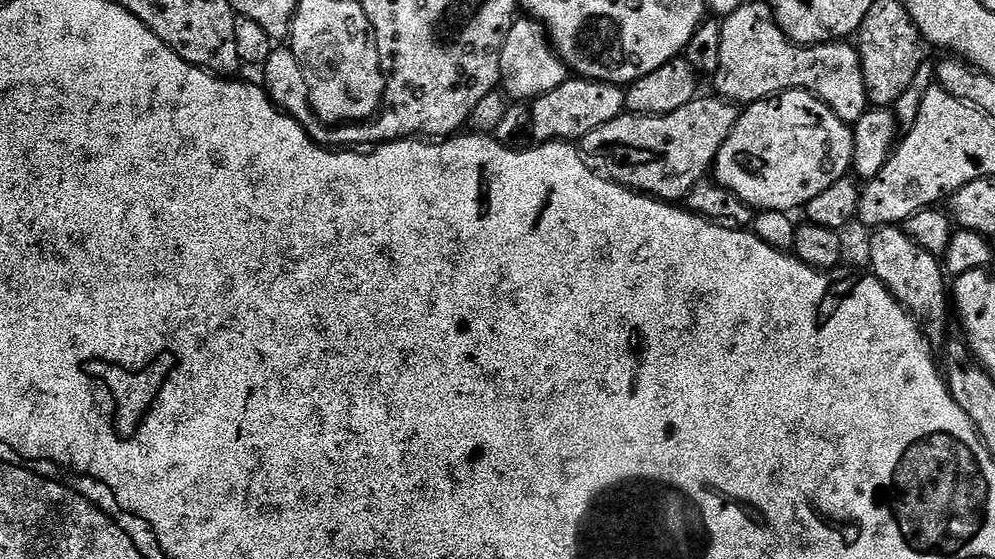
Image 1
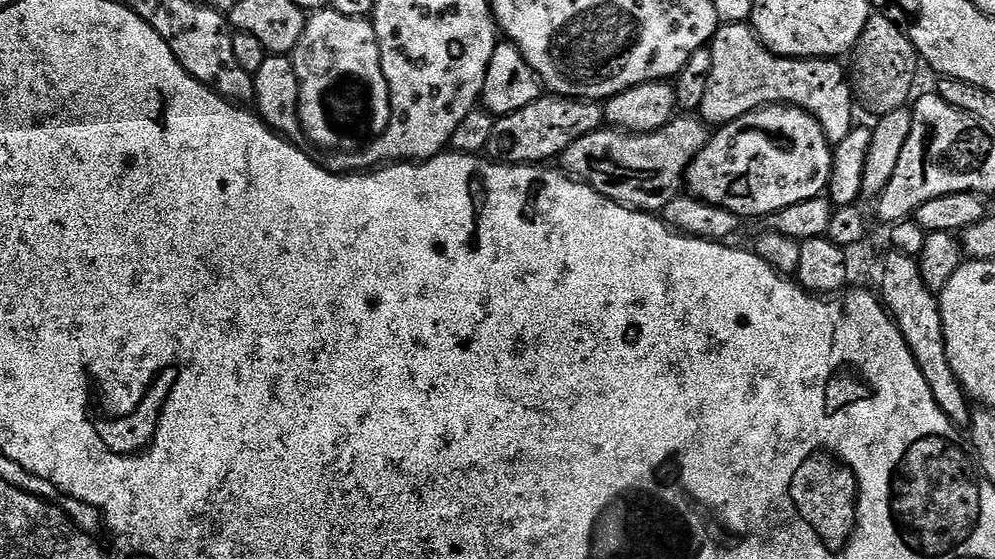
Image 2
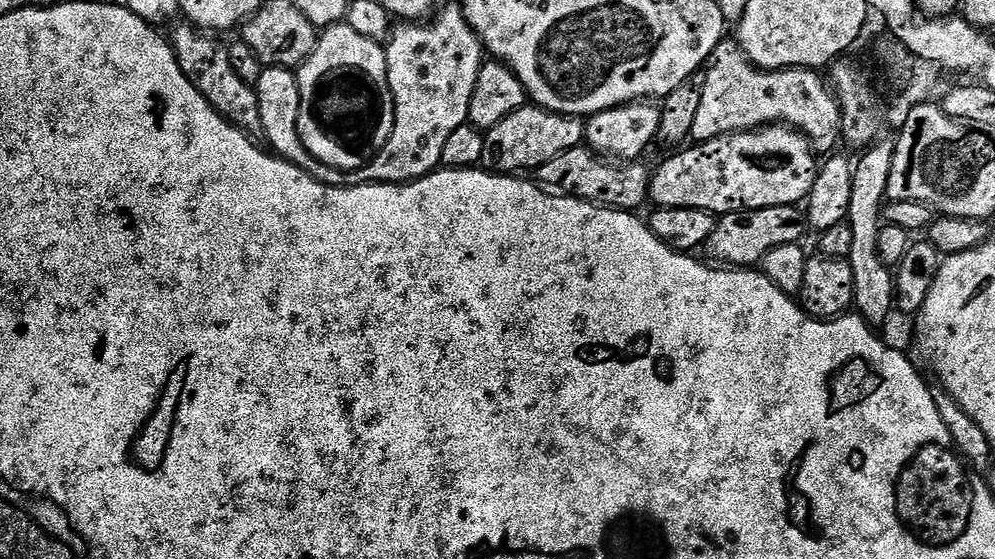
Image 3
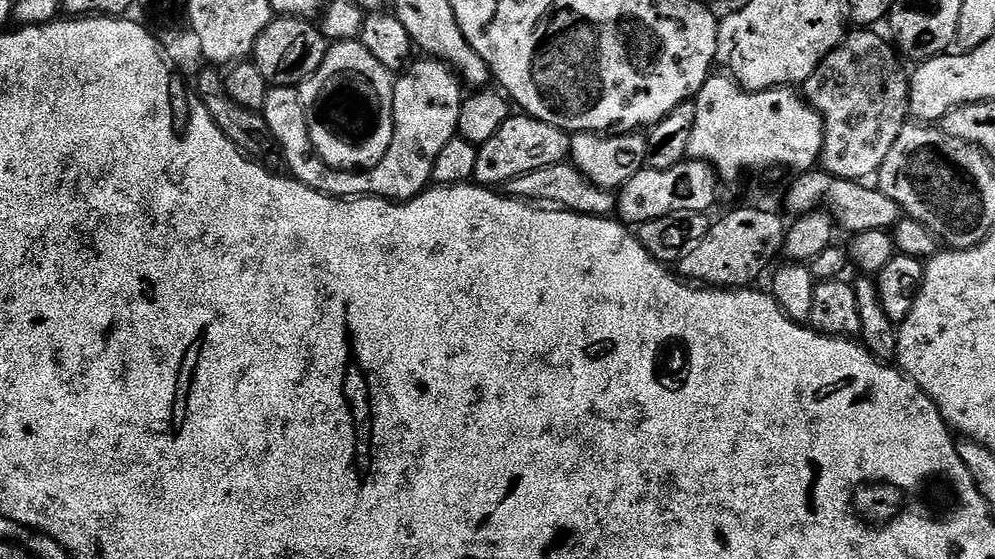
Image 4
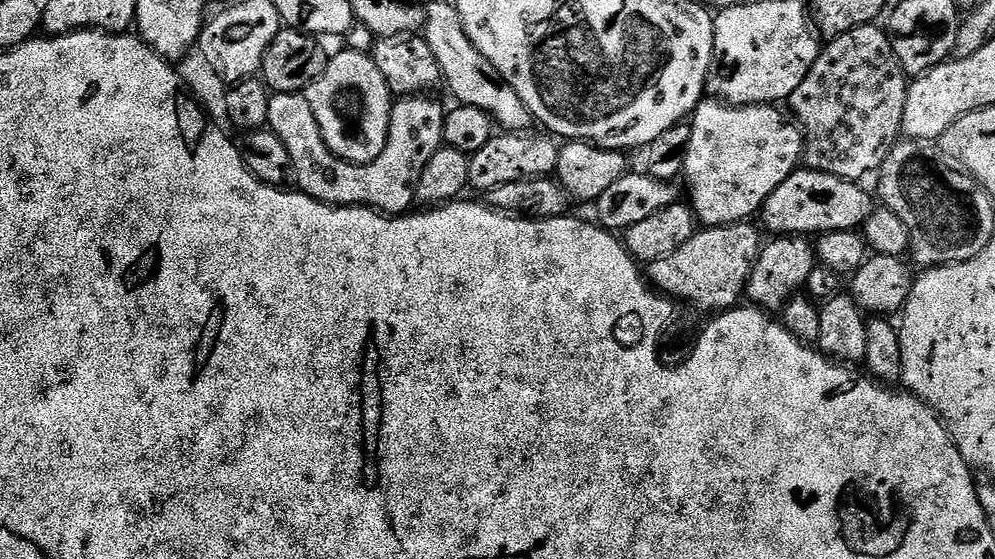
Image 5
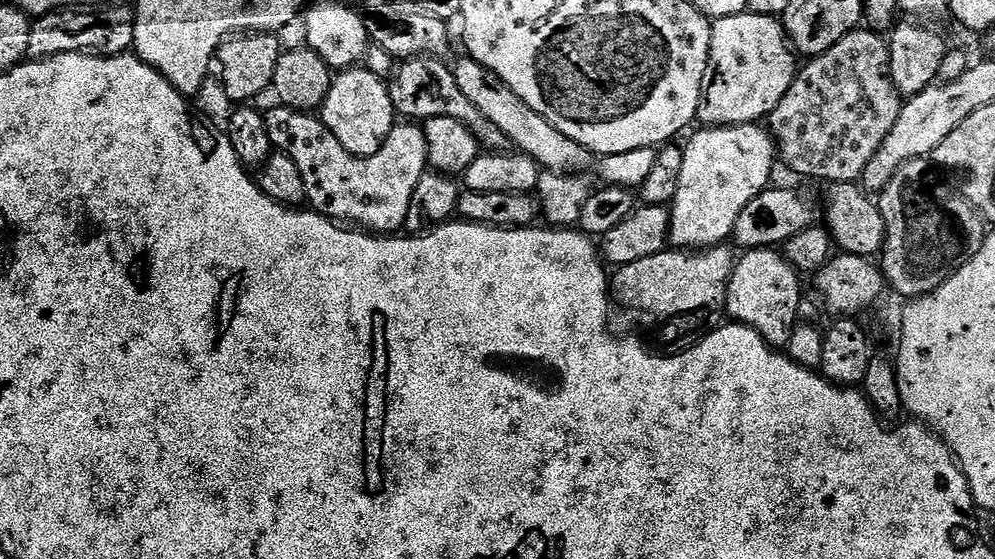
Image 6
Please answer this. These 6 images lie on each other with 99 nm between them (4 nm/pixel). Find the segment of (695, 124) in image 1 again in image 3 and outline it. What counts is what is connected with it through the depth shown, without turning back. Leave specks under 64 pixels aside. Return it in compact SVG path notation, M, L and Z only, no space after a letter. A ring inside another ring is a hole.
M587 146L571 148L558 158L535 169L535 183L541 188L561 196L579 196L591 204L602 204L606 208L640 210L650 196L650 168L644 162L609 162L601 158Z

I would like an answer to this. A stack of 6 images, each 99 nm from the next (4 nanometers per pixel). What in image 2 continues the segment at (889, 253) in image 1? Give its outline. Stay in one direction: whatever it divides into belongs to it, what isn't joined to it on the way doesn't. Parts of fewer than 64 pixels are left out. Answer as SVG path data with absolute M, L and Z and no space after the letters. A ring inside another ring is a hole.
M895 250L889 253L884 260L884 277L880 280L880 288L878 287L879 295L898 330L906 338L906 346L910 346L914 362L918 362L922 378L926 378L926 386L930 386L930 394L934 394L940 409L952 419L957 428L967 429L972 421L973 405L968 393L958 382L954 370L950 370L950 358L946 358L946 338L939 295L932 292L930 286L926 286L926 278L922 278L917 257Z

